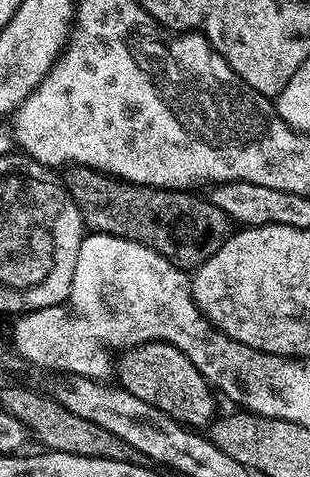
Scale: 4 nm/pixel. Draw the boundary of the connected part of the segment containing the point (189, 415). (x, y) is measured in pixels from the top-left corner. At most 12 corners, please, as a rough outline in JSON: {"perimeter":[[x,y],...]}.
{"perimeter":[[170,343],[123,350],[121,389],[200,431],[217,394]]}

